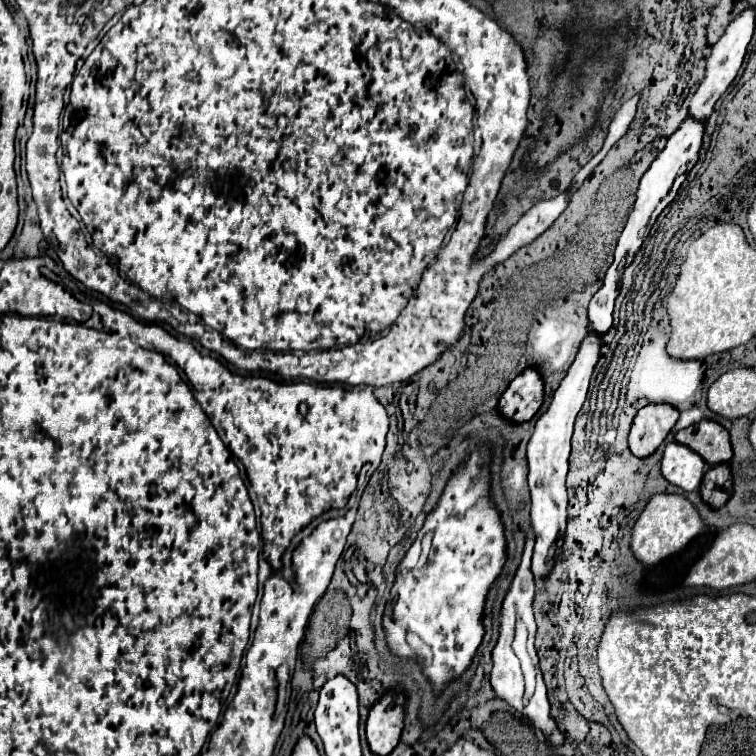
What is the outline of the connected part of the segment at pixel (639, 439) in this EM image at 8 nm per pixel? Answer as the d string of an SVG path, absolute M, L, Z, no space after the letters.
M648 404L638 410L628 436L632 454L638 458L650 456L666 440L678 418L680 412L672 404Z

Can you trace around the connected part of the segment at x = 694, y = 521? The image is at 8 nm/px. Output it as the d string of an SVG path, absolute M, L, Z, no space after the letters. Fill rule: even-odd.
M656 494L640 514L632 532L632 552L644 564L658 564L660 560L680 552L692 538L704 530L704 520L692 502L680 494Z

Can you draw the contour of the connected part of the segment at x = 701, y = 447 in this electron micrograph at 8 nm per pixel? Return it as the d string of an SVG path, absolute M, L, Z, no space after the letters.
M700 420L698 424L680 430L676 442L690 446L710 464L728 462L734 456L730 432L716 420Z

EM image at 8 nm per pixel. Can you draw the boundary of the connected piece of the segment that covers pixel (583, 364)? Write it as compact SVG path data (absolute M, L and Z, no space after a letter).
M588 332L588 336L580 344L574 364L570 366L566 378L562 380L560 388L556 390L550 408L538 418L534 434L528 442L528 464L530 464L528 484L530 484L530 492L532 492L532 532L536 536L532 572L534 572L536 584L544 582L550 576L550 572L562 552L564 532L566 532L566 524L568 524L566 474L568 474L568 458L570 458L570 440L574 434L576 414L582 410L582 404L586 400L586 392L590 386L594 366L600 360L602 344L604 344L602 334Z

